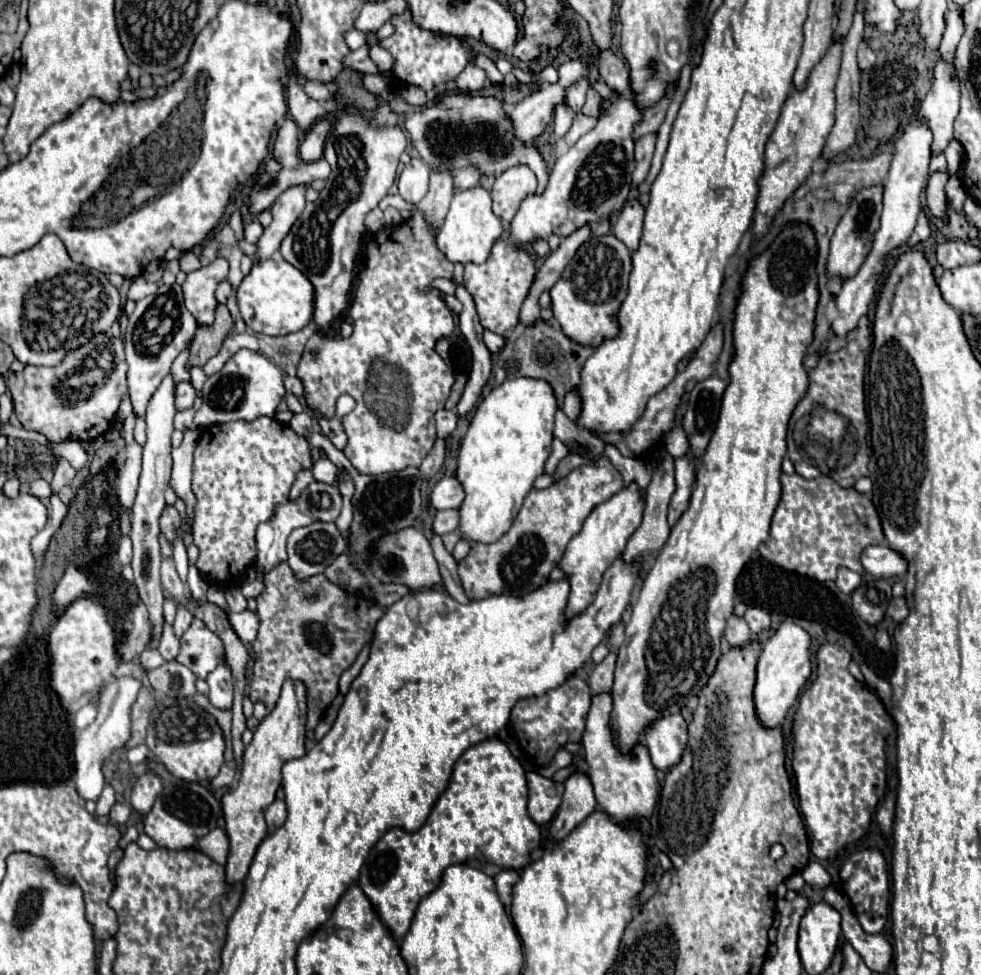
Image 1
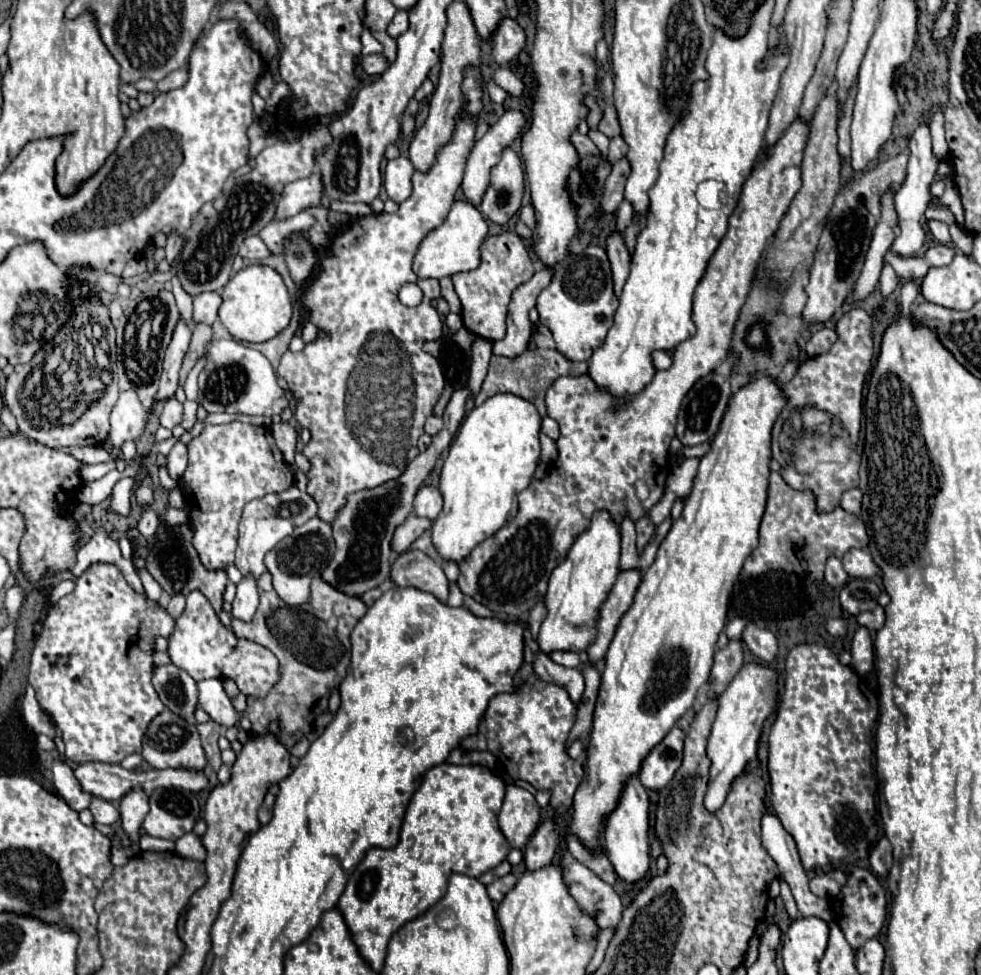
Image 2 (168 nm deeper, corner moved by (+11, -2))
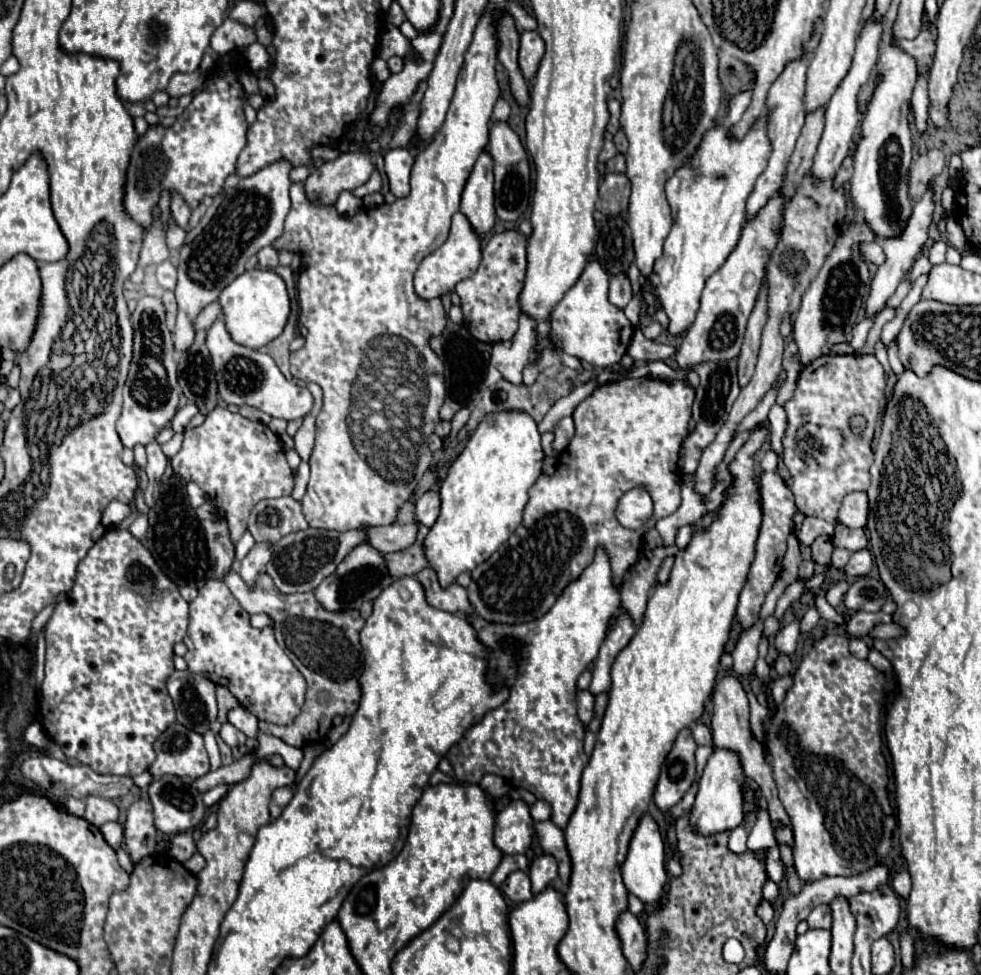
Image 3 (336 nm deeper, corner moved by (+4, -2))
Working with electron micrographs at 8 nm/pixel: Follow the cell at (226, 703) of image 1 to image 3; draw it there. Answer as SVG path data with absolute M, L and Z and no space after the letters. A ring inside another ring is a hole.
M238 705L236 709L232 709L228 713L228 721L234 727L238 727L242 733L246 733L246 737L252 737L252 739L258 737L258 719L250 711L246 711L244 707Z

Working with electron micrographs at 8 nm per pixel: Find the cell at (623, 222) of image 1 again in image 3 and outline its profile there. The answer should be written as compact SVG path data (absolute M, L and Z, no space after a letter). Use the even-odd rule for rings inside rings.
M624 273L610 277L610 295L608 295L608 301L612 305L616 305L618 309L624 309L630 299L632 299L632 287L630 287L628 277Z

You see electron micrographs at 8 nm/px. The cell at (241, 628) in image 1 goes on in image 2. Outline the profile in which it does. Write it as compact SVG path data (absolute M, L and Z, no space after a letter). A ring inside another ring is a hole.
M243 577L243 581L237 585L237 595L235 601L231 603L233 611L231 615L243 623L251 623L257 605L259 605L259 595L257 595L257 585L253 577Z

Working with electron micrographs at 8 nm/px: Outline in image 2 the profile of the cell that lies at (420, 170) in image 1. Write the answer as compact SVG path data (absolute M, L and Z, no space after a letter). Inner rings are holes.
M397 157L387 163L385 189L387 189L389 199L393 199L395 203L403 203L411 195L413 173L415 173L415 169L413 169L411 161L405 157Z

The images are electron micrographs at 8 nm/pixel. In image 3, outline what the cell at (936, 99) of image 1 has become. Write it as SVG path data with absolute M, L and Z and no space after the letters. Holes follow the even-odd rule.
M928 189L924 193L924 197L920 201L914 203L914 209L912 209L912 217L906 225L906 229L902 231L900 237L894 237L894 239L880 239L880 247L884 249L884 255L886 255L886 261L878 267L874 279L872 279L872 285L870 285L870 295L868 295L868 301L866 301L866 317L868 319L874 319L878 313L882 313L886 307L888 307L888 299L894 295L896 287L904 281L906 273L910 271L910 267L914 265L922 245L928 241L928 227L932 223L932 211L934 211L934 201L932 201L932 189Z

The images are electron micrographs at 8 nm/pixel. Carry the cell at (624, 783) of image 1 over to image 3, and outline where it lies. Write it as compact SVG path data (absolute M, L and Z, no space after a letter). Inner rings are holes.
M644 815L634 831L634 837L632 837L630 849L628 849L628 857L622 865L622 879L624 879L626 889L632 895L636 895L642 903L648 903L648 905L660 903L662 893L664 893L664 885L668 881L666 865L664 865L664 839L660 835L656 821L650 815Z

